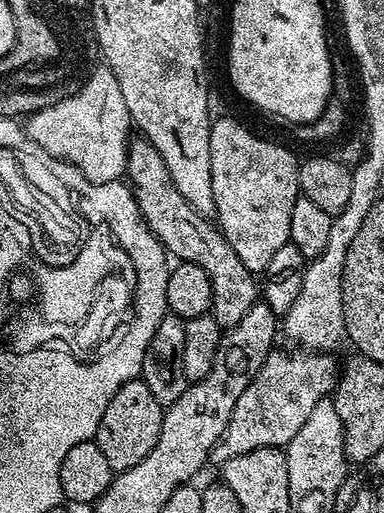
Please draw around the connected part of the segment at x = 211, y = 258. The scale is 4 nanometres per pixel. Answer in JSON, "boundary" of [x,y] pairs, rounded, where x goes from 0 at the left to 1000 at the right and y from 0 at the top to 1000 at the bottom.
{"boundary":[[[357,271],[336,281],[328,353],[349,370],[365,419],[414,476],[419,480],[427,476],[458,499],[461,511],[492,509],[521,517],[547,536],[549,616],[563,620],[576,643],[607,641],[672,585],[669,534],[654,532],[641,513],[620,505],[609,481],[599,481],[599,474],[570,444],[539,425],[516,419],[516,411],[505,411],[505,404],[495,404],[484,388],[464,380],[464,372],[451,366],[438,349],[438,337],[422,318],[422,302],[411,302],[411,294],[388,275]]]}

